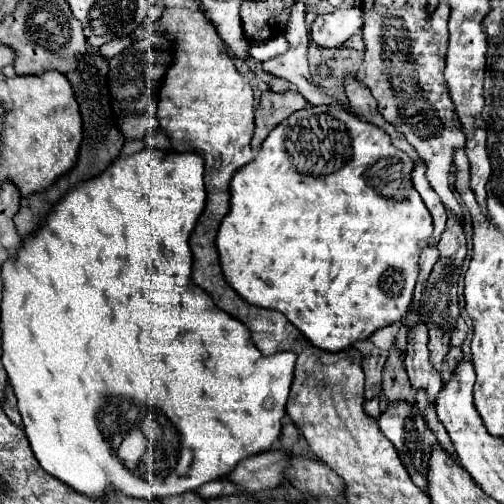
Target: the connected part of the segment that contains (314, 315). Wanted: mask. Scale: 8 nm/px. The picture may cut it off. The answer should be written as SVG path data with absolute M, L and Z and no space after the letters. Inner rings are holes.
M307 106L303 110L297 110L265 138L259 154L231 178L231 208L221 222L215 242L225 280L249 304L273 308L285 314L313 342L313 346L327 352L345 350L353 342L369 338L375 330L381 330L393 322L401 322L407 316L413 300L413 288L419 270L419 254L429 244L433 232L431 214L427 206L423 206L419 194L415 194L415 188L411 186L411 166L411 158L405 152L397 150L391 144L391 138L381 128L363 122L361 118L355 118L355 114L349 114L339 106Z

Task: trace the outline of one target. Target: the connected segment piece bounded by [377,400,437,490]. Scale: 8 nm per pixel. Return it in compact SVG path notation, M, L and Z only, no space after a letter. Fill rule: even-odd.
M399 400L397 404L393 406L387 406L387 410L379 416L377 420L381 432L393 442L403 466L407 468L411 480L415 482L415 486L419 486L421 490L427 488L427 454L431 454L431 444L437 442L435 434L429 430L429 426L425 424L423 420L423 414L411 406L409 402L405 400Z

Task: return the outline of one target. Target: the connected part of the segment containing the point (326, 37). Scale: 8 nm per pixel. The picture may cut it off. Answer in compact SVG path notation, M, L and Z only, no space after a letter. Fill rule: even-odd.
M335 10L331 14L317 14L309 32L311 40L323 48L341 46L353 32L363 28L361 10Z

